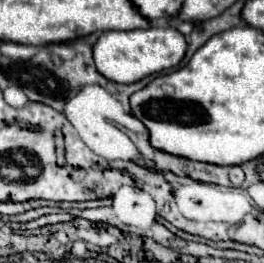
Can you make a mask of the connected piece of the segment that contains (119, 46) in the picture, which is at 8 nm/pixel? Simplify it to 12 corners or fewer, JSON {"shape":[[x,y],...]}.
{"shape":[[175,28],[103,32],[97,70],[131,84],[177,66],[187,50]]}

